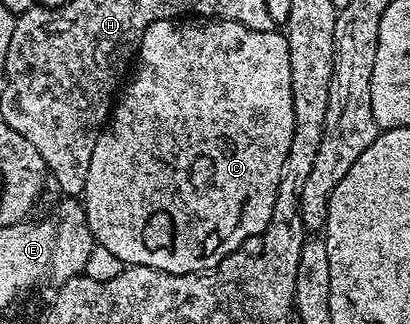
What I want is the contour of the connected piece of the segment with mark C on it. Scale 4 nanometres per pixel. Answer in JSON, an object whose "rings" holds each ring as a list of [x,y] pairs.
{"rings":[[[170,19],[151,23],[151,27],[143,31],[137,46],[135,68],[116,98],[108,122],[95,143],[95,151],[91,151],[91,168],[87,171],[83,204],[94,242],[100,248],[102,245],[115,260],[122,261],[120,264],[125,267],[146,265],[164,273],[205,273],[214,269],[227,259],[227,255],[238,252],[244,241],[264,234],[267,223],[271,223],[275,191],[279,191],[279,175],[283,175],[283,163],[287,159],[287,151],[291,151],[294,131],[291,55],[284,32],[251,31],[251,27],[243,27],[237,21],[220,19]]]}

